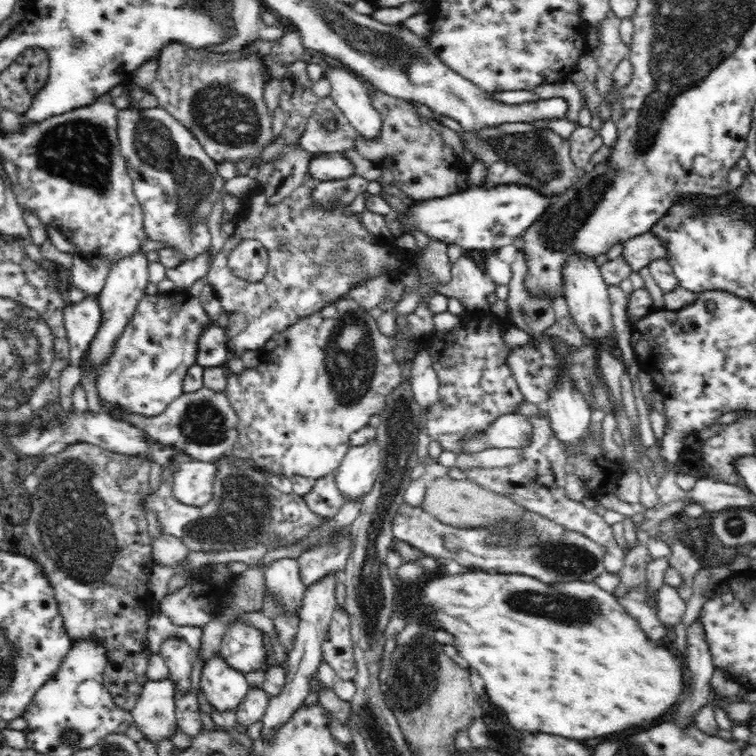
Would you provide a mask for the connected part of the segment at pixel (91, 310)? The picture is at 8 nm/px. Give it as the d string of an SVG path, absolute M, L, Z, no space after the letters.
M86 295L82 301L64 306L63 321L70 345L69 364L78 365L82 353L98 332L102 322L102 309L98 295Z

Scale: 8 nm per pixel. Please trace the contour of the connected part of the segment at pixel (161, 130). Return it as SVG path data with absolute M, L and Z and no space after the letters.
M128 106L125 109L118 110L117 137L122 157L126 160L127 173L133 180L133 191L135 192L143 210L143 225L145 233L147 234L147 239L156 242L167 242L170 247L183 252L185 256L187 256L188 261L192 260L192 258L196 258L196 256L202 254L204 250L210 248L210 232L208 231L206 223L208 222L210 212L212 212L214 202L218 200L218 196L220 196L220 190L224 188L224 181L222 181L222 178L216 173L217 163L206 155L206 151L202 149L202 145L200 145L198 139L194 138L194 135L190 132L190 130L178 121L177 118L174 118L173 115L168 113L166 109L162 109L160 106L146 109L136 109Z

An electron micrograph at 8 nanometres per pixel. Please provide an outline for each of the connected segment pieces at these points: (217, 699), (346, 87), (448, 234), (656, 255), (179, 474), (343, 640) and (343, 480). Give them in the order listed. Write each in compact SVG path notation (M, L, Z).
M220 652L203 662L200 678L201 690L212 708L218 711L236 711L251 688L245 675L231 668Z
M346 67L328 68L325 76L332 84L329 96L358 131L360 138L366 138L366 141L377 139L383 120L371 103L365 82Z
M519 184L468 187L442 198L426 199L420 206L408 208L408 216L400 218L400 224L406 230L418 228L446 244L457 244L463 250L494 251L512 245L515 238L538 220L554 197Z
M647 232L625 241L622 255L631 269L639 272L655 260L667 260L666 241Z
M173 447L177 450L178 461L174 464L173 474L171 478L171 494L173 498L182 504L193 507L203 507L204 504L213 501L213 483L217 478L216 465L214 463L203 463L201 460L192 458L189 454L185 454L183 450Z
M342 606L334 608L322 653L323 661L336 671L338 679L352 680L356 676L350 615Z
M376 440L352 447L335 475L336 487L345 502L364 500L380 472L380 447Z

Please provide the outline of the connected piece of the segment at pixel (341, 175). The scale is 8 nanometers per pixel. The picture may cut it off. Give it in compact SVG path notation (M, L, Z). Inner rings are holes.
M320 154L310 162L309 174L305 176L304 182L308 180L309 176L315 178L318 182L342 180L356 175L355 170L354 164L348 158L345 158L343 154Z

